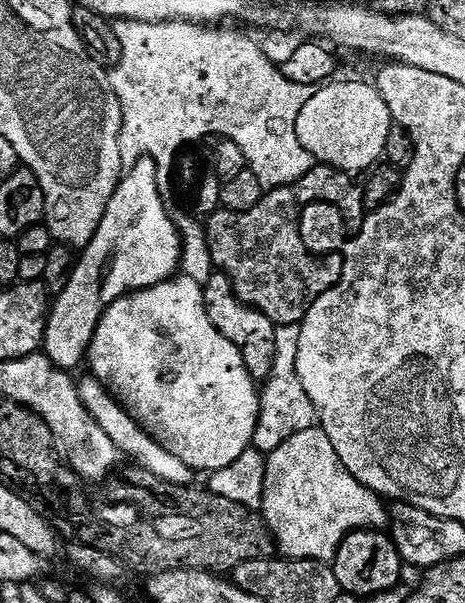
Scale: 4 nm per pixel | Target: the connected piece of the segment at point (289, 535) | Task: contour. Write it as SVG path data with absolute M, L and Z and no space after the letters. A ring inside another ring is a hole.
M321 427L300 431L282 443L276 451L267 454L264 499L260 511L283 558L292 561L333 562L338 548L350 533L358 529L385 530L391 524L392 517L386 505L383 498L363 487L347 471L344 463L340 463L340 455L336 455L332 439L328 439Z

